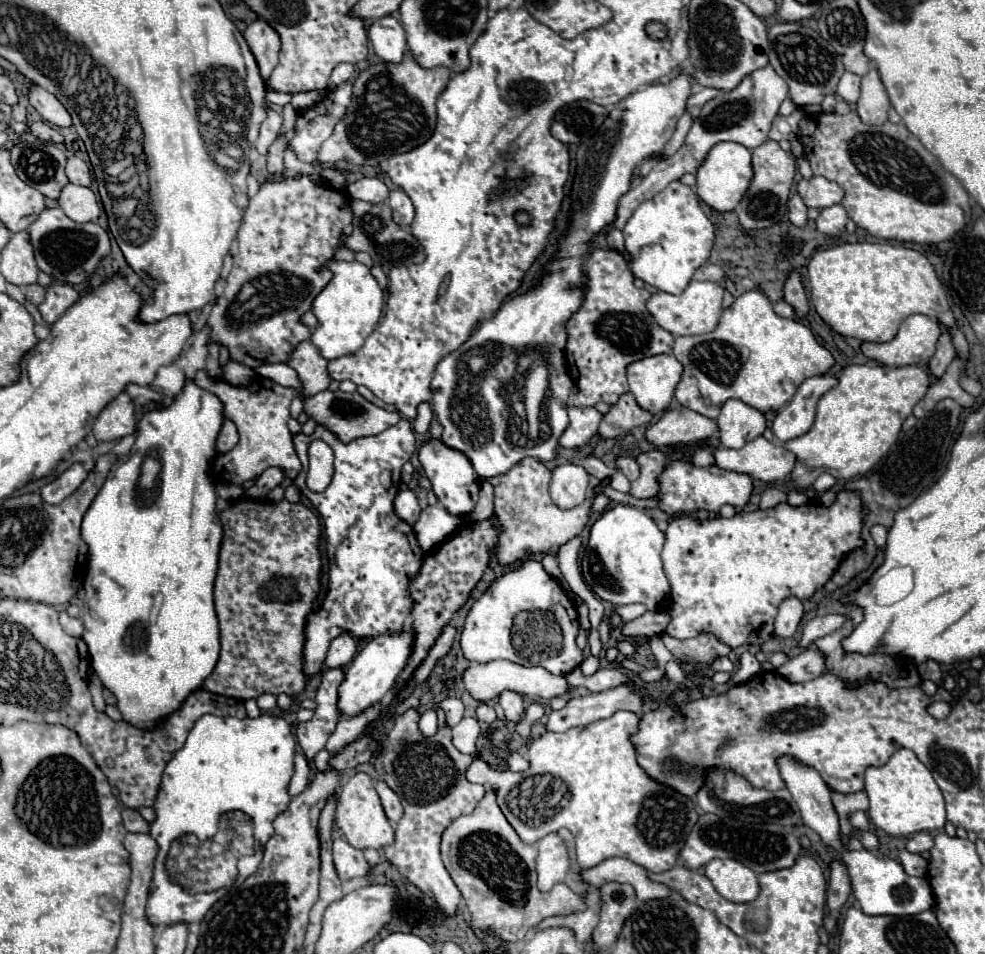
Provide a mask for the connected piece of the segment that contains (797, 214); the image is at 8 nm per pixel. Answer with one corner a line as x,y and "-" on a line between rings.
797,193
789,199
789,219
793,225
799,227
807,223
807,205
803,203
803,199
799,199

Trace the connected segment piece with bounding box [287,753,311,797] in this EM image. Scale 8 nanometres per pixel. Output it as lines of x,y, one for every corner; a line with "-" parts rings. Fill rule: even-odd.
295,753
295,771
293,771
293,777
291,777
291,783
289,783
289,789
287,789
287,793
291,797
295,797
301,791
305,791
305,787
309,783
309,773
311,771
309,771
309,765
307,765
305,755

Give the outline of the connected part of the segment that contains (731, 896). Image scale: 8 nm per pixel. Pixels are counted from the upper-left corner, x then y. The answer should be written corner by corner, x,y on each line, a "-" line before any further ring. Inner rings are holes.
713,859
705,867
717,893
733,903
749,903
759,895
757,873
735,859

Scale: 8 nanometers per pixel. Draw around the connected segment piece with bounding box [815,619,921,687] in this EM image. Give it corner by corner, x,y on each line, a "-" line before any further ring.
847,619
841,629
837,629
837,631
833,631
833,633
815,641
817,649
827,657
827,671
843,677
845,681
849,681
853,685
861,683
867,675
875,681
887,683
889,687
915,687
915,685
921,683
917,667
915,667
915,663
911,663
911,659
891,659
891,655
843,655
843,643
841,641
847,635
851,635
853,629
855,629
853,621

